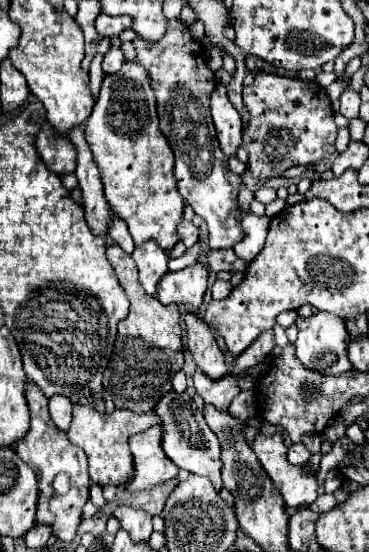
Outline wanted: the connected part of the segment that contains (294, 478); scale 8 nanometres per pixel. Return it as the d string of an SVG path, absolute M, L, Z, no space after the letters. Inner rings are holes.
M257 434L251 448L255 450L259 462L263 464L273 484L279 488L289 508L311 504L317 498L315 474L309 474L309 468L305 464L295 466L287 460L287 446L281 434Z

